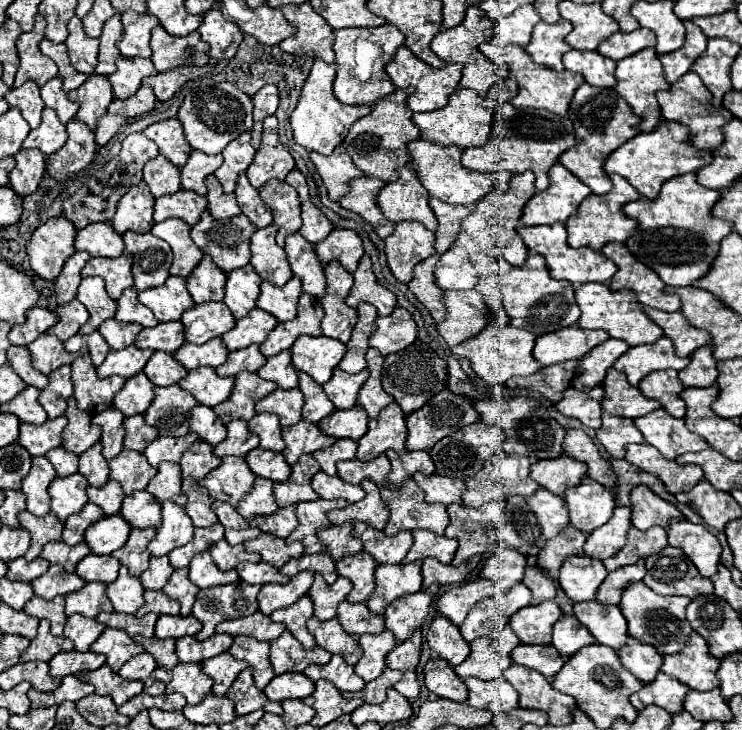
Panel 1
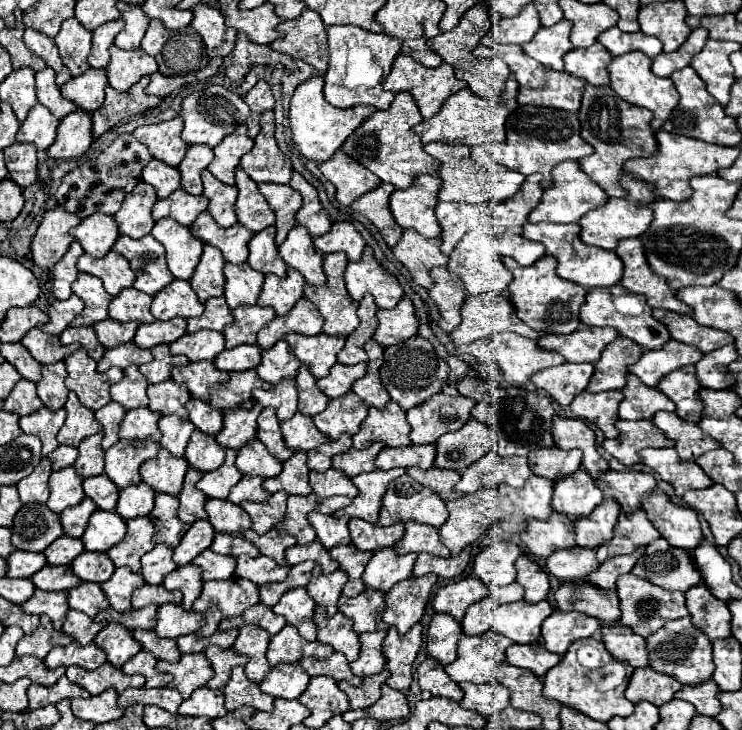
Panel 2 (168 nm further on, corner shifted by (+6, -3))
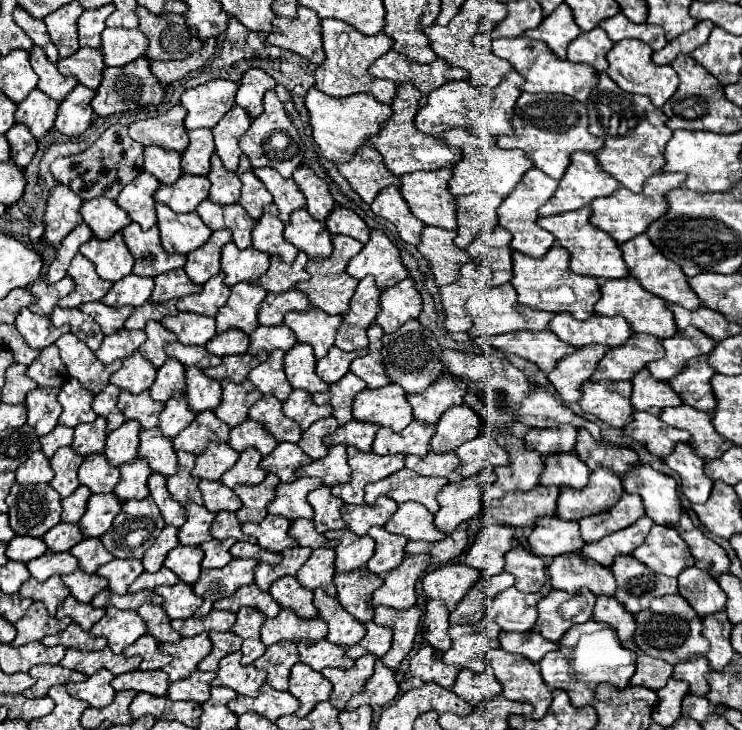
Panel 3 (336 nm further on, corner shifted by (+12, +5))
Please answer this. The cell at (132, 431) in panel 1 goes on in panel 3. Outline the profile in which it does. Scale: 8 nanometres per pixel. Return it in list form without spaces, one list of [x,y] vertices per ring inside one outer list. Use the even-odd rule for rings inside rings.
[[[122,391],[118,397],[118,409],[126,417],[126,421],[134,419],[142,425],[142,429],[152,429],[158,427],[158,415],[162,411],[162,403],[156,403],[148,391],[142,395],[132,395],[128,391]]]

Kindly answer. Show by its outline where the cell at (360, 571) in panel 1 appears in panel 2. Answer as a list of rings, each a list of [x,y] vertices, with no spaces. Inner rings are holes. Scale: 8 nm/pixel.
[[[342,545],[342,547],[332,547],[330,555],[340,563],[342,571],[348,573],[348,583],[344,585],[342,593],[346,597],[356,597],[362,593],[362,589],[366,587],[362,581],[362,571],[366,567],[366,563],[370,561],[372,553],[370,551],[360,551],[354,545]]]

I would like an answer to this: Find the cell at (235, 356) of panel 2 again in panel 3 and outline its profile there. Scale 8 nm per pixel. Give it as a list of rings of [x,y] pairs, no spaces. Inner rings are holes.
[[[232,329],[232,331],[226,331],[226,333],[218,333],[216,339],[210,339],[206,349],[212,355],[224,357],[224,355],[244,355],[244,353],[248,353],[248,345],[250,345],[248,335]]]

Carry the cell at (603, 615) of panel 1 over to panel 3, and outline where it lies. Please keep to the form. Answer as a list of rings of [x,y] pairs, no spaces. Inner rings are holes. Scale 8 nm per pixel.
[[[560,555],[548,567],[550,583],[558,591],[568,591],[570,595],[578,595],[582,589],[588,589],[596,597],[616,595],[616,581],[610,569],[592,563],[592,559],[584,559],[582,555]]]

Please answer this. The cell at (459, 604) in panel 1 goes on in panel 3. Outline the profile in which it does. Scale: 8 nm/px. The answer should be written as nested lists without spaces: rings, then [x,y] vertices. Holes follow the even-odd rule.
[[[452,563],[426,573],[422,587],[428,599],[440,599],[450,611],[454,611],[462,597],[478,583],[478,579],[480,573],[476,569],[464,563]]]

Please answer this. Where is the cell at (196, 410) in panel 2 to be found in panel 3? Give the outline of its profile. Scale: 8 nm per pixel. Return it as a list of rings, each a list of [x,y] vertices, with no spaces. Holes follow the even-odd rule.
[[[186,369],[186,401],[192,413],[214,411],[222,403],[220,383],[208,379],[200,369]]]

